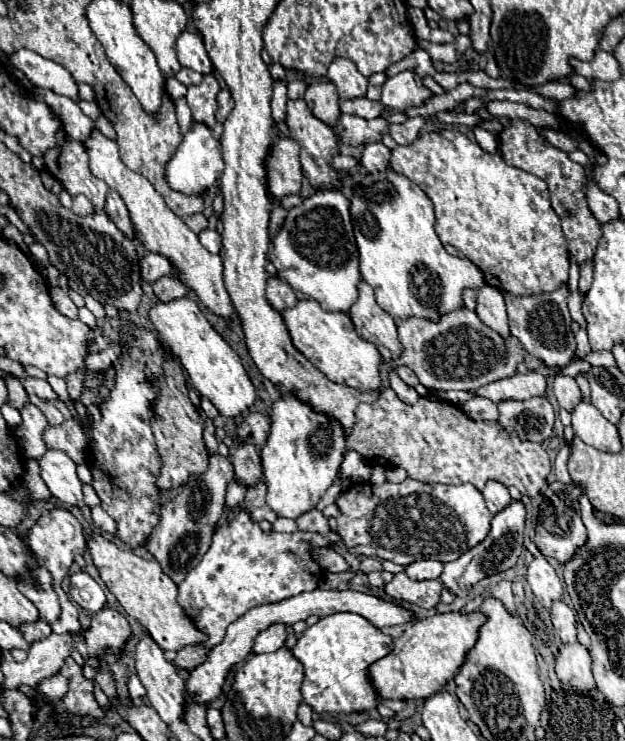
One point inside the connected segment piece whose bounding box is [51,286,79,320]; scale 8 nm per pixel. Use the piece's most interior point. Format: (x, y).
(61, 301)

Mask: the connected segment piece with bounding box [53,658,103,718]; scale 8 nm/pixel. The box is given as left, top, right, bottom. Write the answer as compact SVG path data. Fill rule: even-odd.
M67 658L61 674L67 674L67 678L71 678L71 690L67 692L67 698L63 698L63 702L53 702L53 706L61 712L69 710L77 716L91 714L95 718L101 718L103 710L93 696L93 684L83 676L83 668L77 666L73 658Z

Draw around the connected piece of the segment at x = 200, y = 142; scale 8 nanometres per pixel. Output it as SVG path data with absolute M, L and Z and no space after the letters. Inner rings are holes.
M191 122L189 132L183 136L183 142L179 144L177 152L167 164L167 182L173 190L183 194L199 194L205 188L217 184L223 172L223 158L221 158L221 144L213 136L211 128L207 128L203 122Z

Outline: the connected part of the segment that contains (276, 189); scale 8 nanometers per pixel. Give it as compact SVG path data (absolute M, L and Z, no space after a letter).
M293 138L275 140L271 154L267 158L267 184L273 202L287 194L297 194L301 190L301 162L299 144Z

